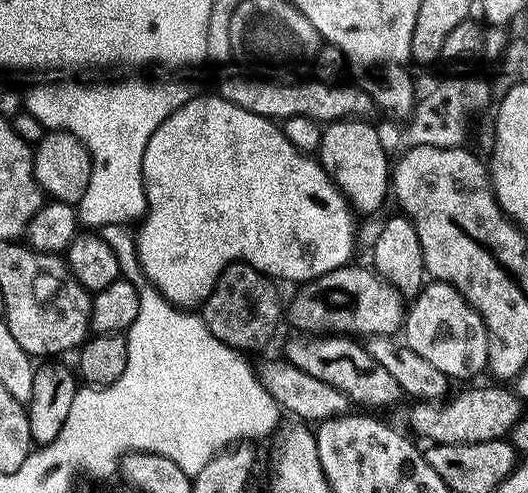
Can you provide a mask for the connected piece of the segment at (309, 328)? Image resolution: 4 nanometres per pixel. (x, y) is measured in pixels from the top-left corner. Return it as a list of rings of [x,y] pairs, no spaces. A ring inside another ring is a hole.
[[[347,264],[328,272],[324,276],[315,278],[313,282],[307,282],[301,287],[302,290],[294,299],[288,302],[288,314],[290,310],[290,322],[295,326],[295,331],[309,332],[314,336],[358,336],[354,334],[371,335],[397,335],[404,322],[403,295],[394,292],[389,296],[391,289],[383,282],[373,269],[365,270],[362,266]]]

